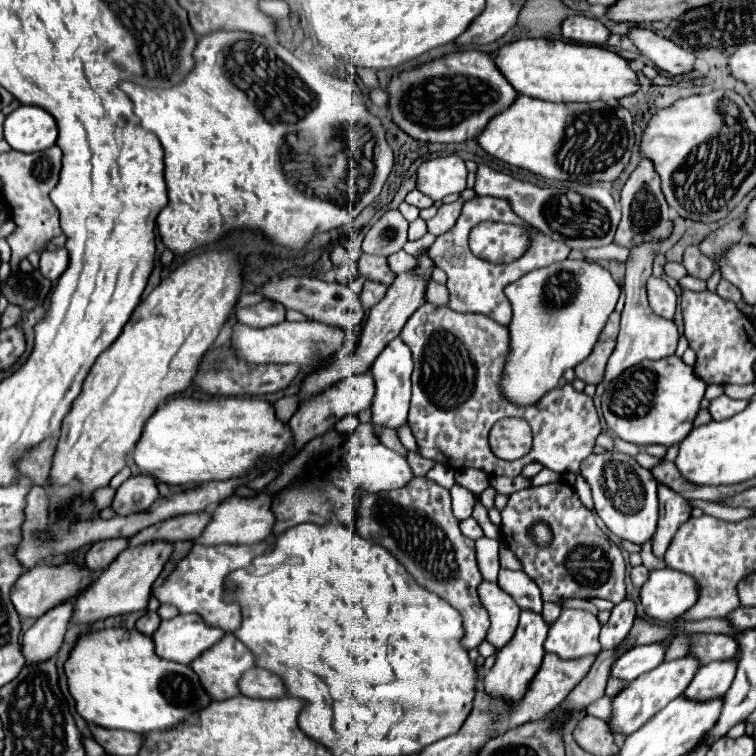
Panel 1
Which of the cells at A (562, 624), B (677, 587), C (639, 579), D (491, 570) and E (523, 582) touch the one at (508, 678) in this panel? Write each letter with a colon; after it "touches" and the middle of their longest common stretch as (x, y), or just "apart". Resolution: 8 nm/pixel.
A: touches (546, 638)
B: apart
C: apart
D: apart
E: touches (532, 611)

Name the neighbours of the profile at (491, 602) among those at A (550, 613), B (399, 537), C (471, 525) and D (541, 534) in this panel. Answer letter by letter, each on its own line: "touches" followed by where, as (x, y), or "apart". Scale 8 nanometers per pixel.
A: apart
B: touches (485, 608)
C: apart
D: apart

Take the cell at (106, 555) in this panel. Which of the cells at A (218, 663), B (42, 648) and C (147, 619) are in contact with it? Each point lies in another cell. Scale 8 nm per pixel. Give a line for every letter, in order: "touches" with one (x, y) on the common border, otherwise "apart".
A: apart
B: apart
C: apart

